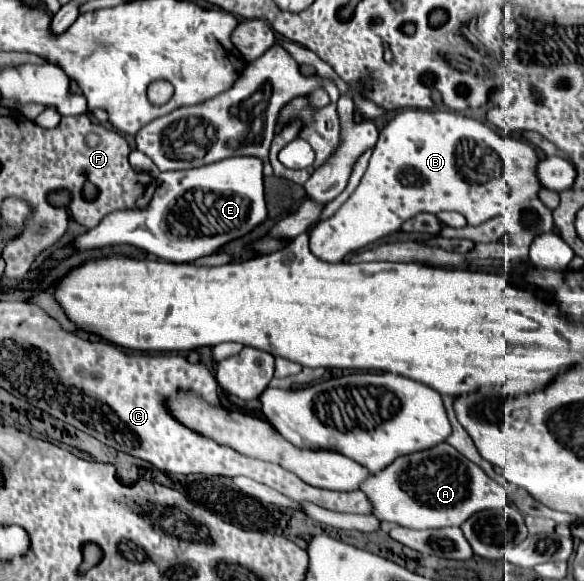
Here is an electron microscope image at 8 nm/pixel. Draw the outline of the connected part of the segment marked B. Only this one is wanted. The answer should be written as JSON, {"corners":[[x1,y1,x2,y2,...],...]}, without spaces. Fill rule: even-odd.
{"corners":[[407,109,399,111,379,133,377,145,373,149,373,155,369,159,369,167,355,189,355,193,345,201,345,205,333,215,331,219,319,221,311,227,311,253,327,263,341,263,349,253,379,241,381,237,387,237,401,229,401,225,409,219,413,219,419,213,441,213,441,211,457,211,465,215,469,225,481,225,487,219,493,219,497,215,503,215,505,209,519,201,529,201,533,195,539,195,541,181,537,177,537,163,539,157,535,149,521,139,515,139,511,135,497,133,487,123,481,123,477,119,465,117,455,111,433,111,433,109],[481,147,493,149,501,159,501,177,489,179,483,183,483,169,475,169,473,157,481,157]]}

